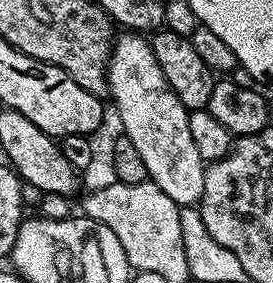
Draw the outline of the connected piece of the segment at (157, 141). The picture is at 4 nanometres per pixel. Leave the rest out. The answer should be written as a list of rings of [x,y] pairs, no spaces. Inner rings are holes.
[[[136,31],[121,34],[121,37],[119,34],[115,38],[112,57],[108,61],[108,93],[112,97],[114,110],[121,116],[124,136],[134,143],[138,155],[142,155],[149,181],[161,188],[178,206],[195,206],[202,199],[206,163],[202,155],[198,155],[194,139],[190,139],[190,111],[178,99],[178,95],[174,95],[170,83],[166,83],[166,75],[162,75],[162,67],[158,67],[158,59],[154,59],[151,40]]]

